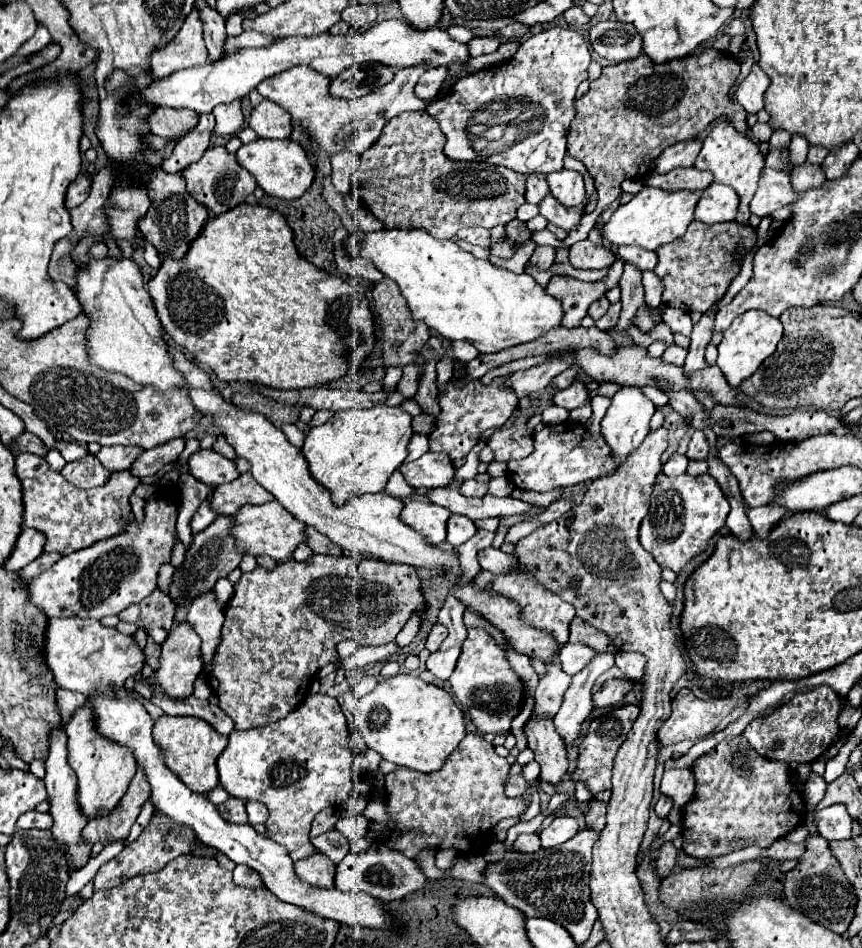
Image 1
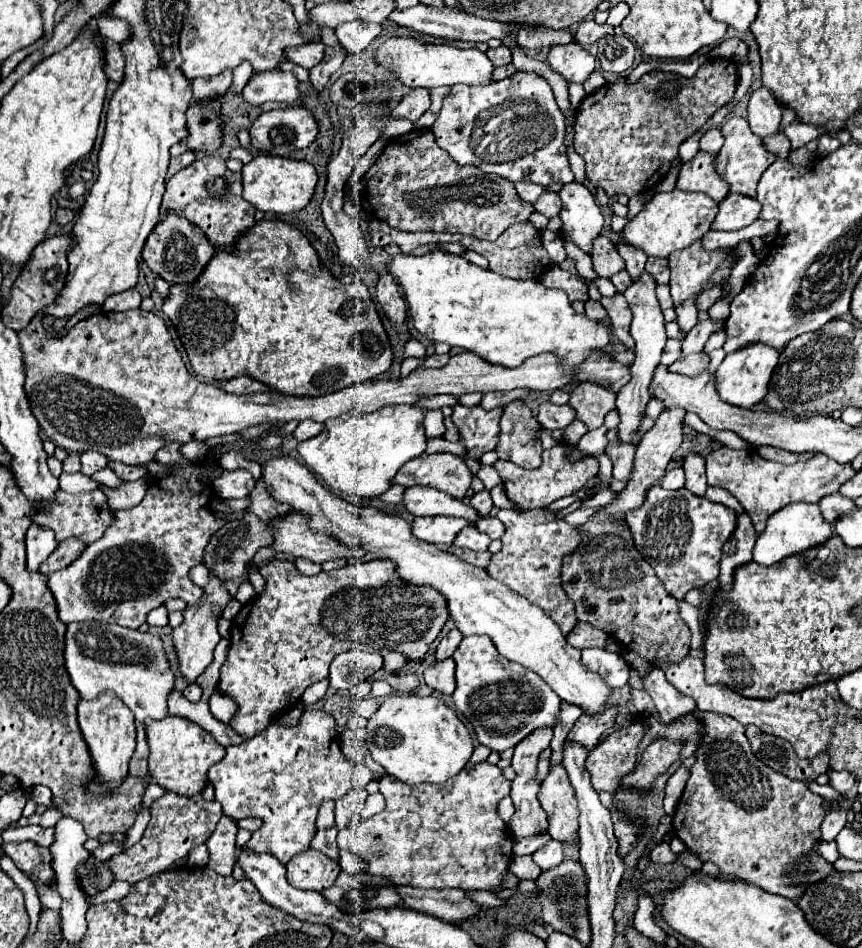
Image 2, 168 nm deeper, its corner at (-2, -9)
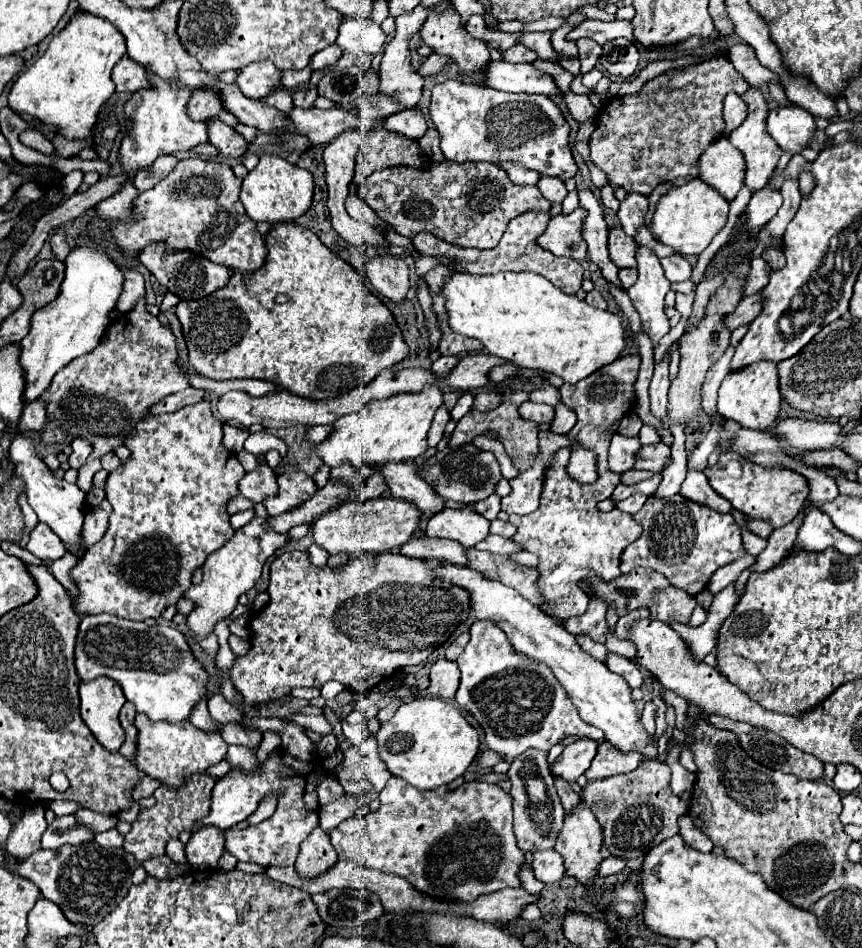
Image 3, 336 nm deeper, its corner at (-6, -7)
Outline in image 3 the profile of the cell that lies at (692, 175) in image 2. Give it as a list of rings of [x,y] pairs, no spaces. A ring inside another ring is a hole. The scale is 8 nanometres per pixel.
[[[721,136],[719,140],[715,140],[715,144],[711,144],[711,148],[707,148],[703,160],[699,160],[699,168],[701,168],[699,178],[715,186],[715,190],[729,202],[743,188],[745,158],[727,140],[727,136]]]

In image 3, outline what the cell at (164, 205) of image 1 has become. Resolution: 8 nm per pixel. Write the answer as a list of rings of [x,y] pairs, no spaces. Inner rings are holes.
[[[163,244],[147,246],[141,252],[139,260],[157,278],[159,284],[163,284],[169,292],[173,292],[181,300],[205,298],[205,296],[213,294],[215,290],[223,288],[223,284],[227,284],[231,278],[227,268],[223,268],[219,264],[211,264],[209,260],[201,260],[201,256],[197,256],[193,252],[177,252],[177,254],[175,252],[163,252]]]

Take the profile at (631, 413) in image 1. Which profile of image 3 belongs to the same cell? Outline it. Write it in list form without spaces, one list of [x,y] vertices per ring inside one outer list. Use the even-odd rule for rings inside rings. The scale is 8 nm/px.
[[[639,246],[637,250],[637,270],[639,278],[627,294],[643,320],[645,332],[657,346],[657,342],[669,332],[669,320],[663,312],[663,298],[671,290],[671,282],[665,278],[657,254],[647,246]]]

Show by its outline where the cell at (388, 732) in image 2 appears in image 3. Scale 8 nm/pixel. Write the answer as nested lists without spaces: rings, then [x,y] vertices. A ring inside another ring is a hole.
[[[417,698],[409,704],[401,704],[395,716],[381,724],[377,742],[389,772],[421,790],[439,788],[463,776],[481,744],[477,730],[469,726],[451,702],[441,698]]]

